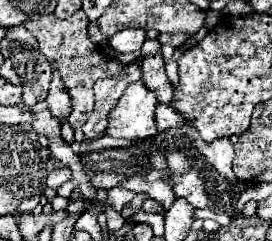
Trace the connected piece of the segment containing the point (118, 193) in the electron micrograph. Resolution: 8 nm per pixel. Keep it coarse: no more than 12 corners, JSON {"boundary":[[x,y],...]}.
{"boundary":[[120,188],[108,190],[106,202],[120,210],[128,204],[136,194]]}

